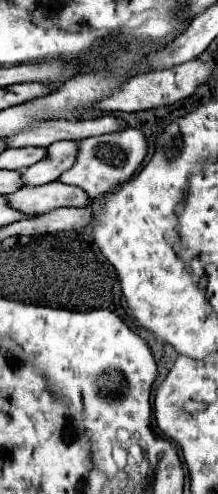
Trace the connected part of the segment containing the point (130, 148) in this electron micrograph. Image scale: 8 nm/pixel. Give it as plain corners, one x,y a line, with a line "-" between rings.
128,127
118,133
110,133
110,135
88,137
88,139
78,141
78,145
80,145
78,161
74,163
72,169
62,173
60,181
82,187
90,197
102,197
114,191
118,185
126,183
138,171
144,157
148,155
146,137
140,129
134,129
134,127

